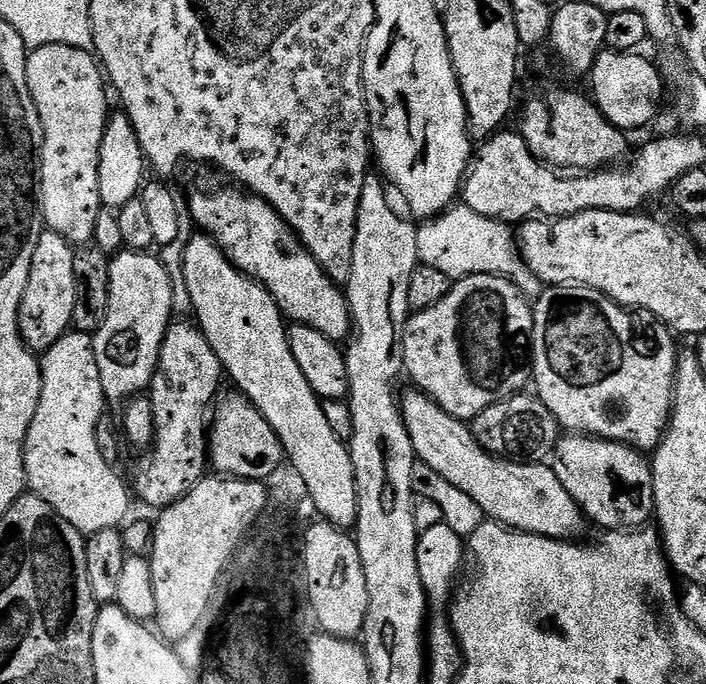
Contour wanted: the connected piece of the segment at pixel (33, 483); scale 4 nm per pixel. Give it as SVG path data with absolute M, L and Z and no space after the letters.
M70 330L65 336L58 338L58 342L54 342L54 346L43 353L40 373L42 394L38 398L38 410L34 414L34 422L30 422L24 443L24 469L28 475L27 487L31 495L42 498L42 502L46 502L59 516L66 518L66 522L70 522L70 526L74 526L74 530L78 530L86 538L111 528L120 528L129 519L130 488L126 480L119 476L119 471L108 465L98 451L96 431L98 422L105 419L106 401L102 378L98 375L98 358L94 358L92 336L87 332Z

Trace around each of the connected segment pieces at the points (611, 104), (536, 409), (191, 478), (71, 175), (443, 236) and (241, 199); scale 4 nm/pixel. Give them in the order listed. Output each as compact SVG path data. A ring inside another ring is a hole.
M601 51L599 59L590 71L592 78L591 99L600 113L608 119L615 128L644 128L656 116L660 108L660 99L664 96L664 80L660 72L636 52Z
M517 394L498 401L494 406L482 410L482 414L471 421L470 427L476 441L492 455L501 458L522 457L526 464L545 463L555 452L556 442L562 435L554 414L550 414L550 410L546 410L541 400L532 394Z
M192 322L169 324L150 389L156 433L150 447L141 455L145 456L136 464L136 477L130 480L135 499L137 496L142 503L163 510L204 479L210 468L210 436L205 425L203 428L196 424L196 415L217 399L220 376L222 380L218 354L214 354L199 327Z
M51 44L29 51L26 78L44 135L43 145L38 152L38 199L47 231L62 234L62 238L66 238L73 246L91 245L95 223L102 211L98 194L98 162L102 150L102 134L110 115L106 77L92 52Z
M453 206L447 212L425 219L416 229L416 249L420 264L442 270L453 282L465 276L504 276L529 298L539 296L542 291L540 280L520 257L513 229L503 220L491 220L469 208Z
M236 186L228 187L232 188L196 192L188 204L186 200L195 227L216 241L239 272L257 280L293 325L304 324L331 340L347 341L354 329L345 289L328 277L320 263L304 249L300 237L263 198Z

